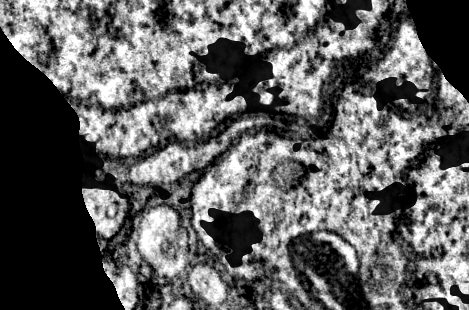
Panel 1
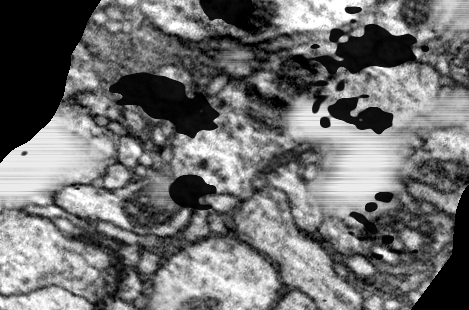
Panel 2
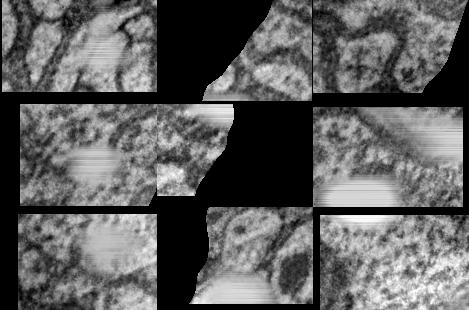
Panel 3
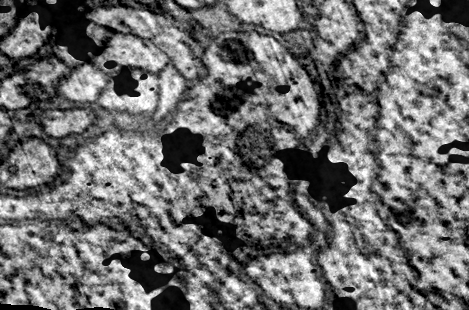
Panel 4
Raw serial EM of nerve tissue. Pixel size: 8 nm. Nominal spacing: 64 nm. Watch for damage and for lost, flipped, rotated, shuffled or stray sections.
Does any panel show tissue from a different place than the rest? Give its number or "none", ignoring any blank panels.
2

